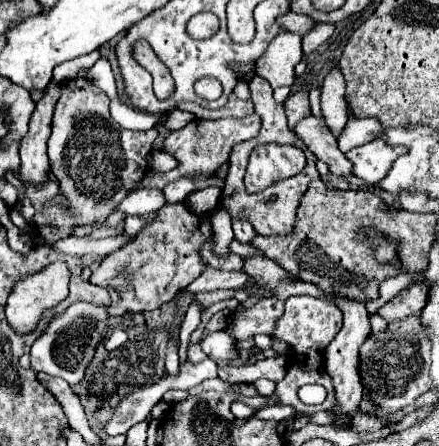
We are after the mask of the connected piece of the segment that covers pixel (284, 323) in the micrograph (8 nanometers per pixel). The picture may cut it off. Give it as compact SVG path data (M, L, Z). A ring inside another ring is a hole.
M290 296L284 306L282 318L278 318L278 326L274 330L274 336L282 340L294 349L294 358L290 358L290 368L284 380L276 384L276 396L280 404L290 404L296 408L296 412L320 412L320 410L330 410L334 406L334 386L330 382L330 376L324 370L324 360L322 354L327 346L334 340L338 330L342 328L342 312L328 300L314 298L314 296ZM302 384L322 384L328 390L328 396L322 404L318 406L306 406L298 398L298 388Z

